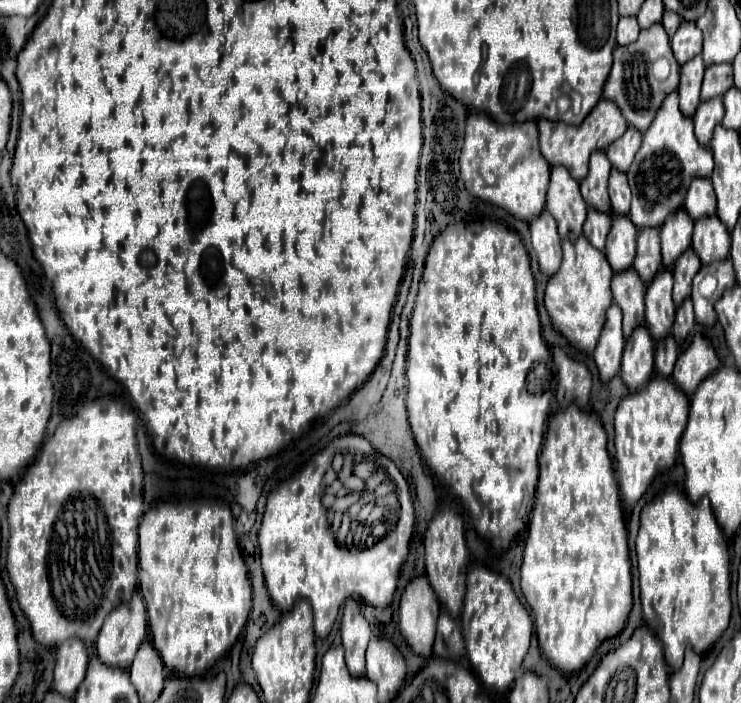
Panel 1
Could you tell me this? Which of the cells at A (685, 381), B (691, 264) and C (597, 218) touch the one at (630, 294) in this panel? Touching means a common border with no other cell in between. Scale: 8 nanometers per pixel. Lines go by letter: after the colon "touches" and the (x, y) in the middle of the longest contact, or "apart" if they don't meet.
A: apart
B: apart
C: apart

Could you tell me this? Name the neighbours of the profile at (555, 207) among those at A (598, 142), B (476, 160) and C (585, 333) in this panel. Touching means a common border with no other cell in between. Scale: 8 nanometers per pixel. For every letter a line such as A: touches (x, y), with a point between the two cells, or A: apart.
A: touches (566, 170)
B: touches (547, 188)
C: touches (572, 240)

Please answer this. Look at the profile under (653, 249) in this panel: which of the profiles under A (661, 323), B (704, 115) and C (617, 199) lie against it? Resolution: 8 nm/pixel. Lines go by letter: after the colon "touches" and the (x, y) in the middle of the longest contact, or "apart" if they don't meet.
A: touches (654, 275)
B: apart
C: apart

